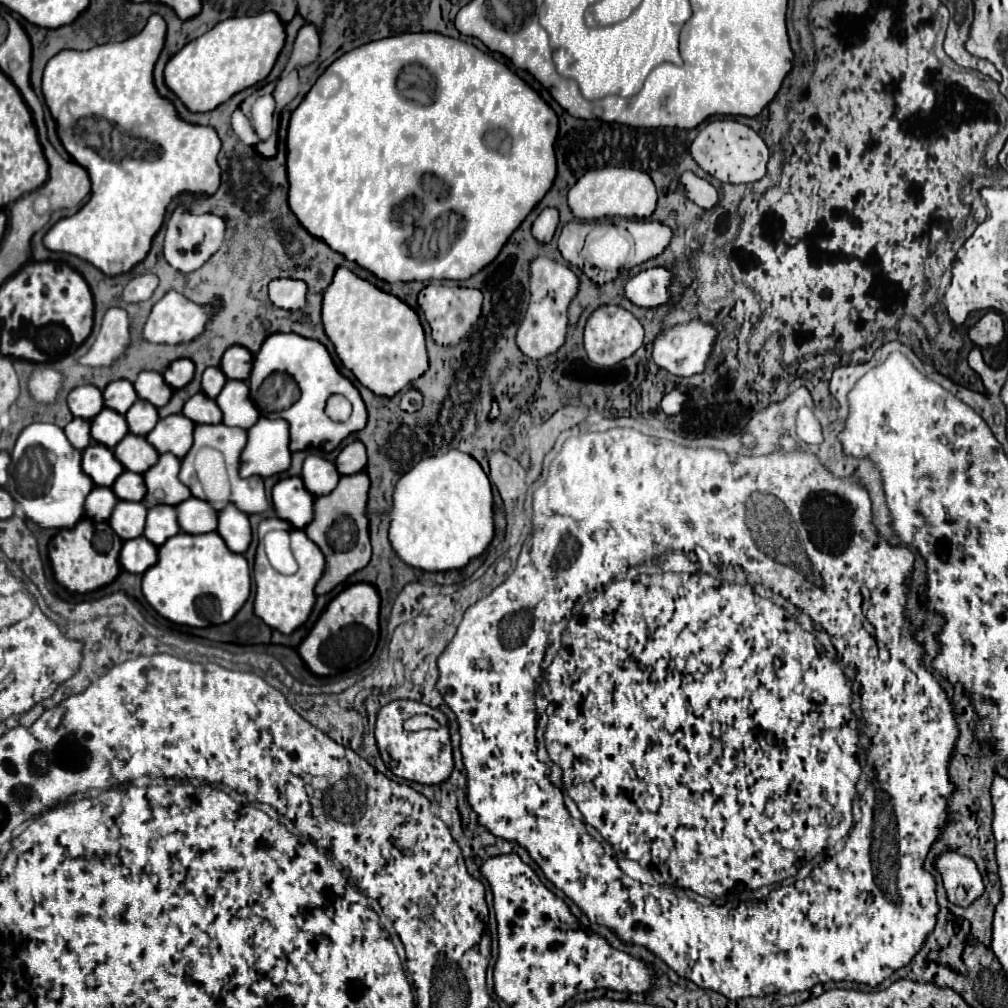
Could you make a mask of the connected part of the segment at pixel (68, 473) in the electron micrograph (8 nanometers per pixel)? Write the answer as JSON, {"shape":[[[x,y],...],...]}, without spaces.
{"shape":[[[30,424],[18,436],[18,442],[10,456],[12,456],[12,462],[8,466],[6,490],[22,506],[24,514],[30,520],[34,520],[36,524],[40,524],[44,528],[72,528],[84,516],[84,500],[86,500],[88,492],[94,488],[94,484],[92,484],[92,480],[88,480],[88,476],[84,476],[84,470],[80,468],[82,452],[72,448],[68,438],[64,436],[62,428],[58,428],[56,424]]]}

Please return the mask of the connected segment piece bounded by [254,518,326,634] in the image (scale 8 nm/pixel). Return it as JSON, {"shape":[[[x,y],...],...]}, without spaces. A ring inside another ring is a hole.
{"shape":[[[266,518],[260,522],[258,526],[258,534],[260,534],[260,544],[256,550],[256,562],[254,562],[254,582],[256,582],[256,600],[254,600],[254,612],[258,618],[262,618],[270,628],[280,630],[282,634],[292,634],[298,626],[302,626],[316,602],[316,594],[314,594],[314,586],[320,580],[326,560],[324,554],[320,552],[320,548],[308,540],[304,530],[292,528],[292,524],[288,524],[286,520],[280,518]],[[270,530],[286,530],[290,534],[292,540],[292,554],[298,562],[298,572],[294,576],[284,576],[282,572],[274,570],[264,554],[264,536]]]}

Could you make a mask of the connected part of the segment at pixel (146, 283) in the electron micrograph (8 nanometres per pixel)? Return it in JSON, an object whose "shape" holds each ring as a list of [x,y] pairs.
{"shape":[[[142,274],[132,278],[124,288],[124,300],[126,302],[142,302],[152,296],[152,292],[158,286],[158,276],[154,274]]]}

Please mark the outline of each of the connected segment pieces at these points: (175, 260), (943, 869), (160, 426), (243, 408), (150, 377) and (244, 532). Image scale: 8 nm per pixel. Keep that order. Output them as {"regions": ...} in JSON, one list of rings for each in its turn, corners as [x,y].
{"regions":[[[[178,206],[168,224],[166,224],[166,235],[164,239],[164,257],[166,261],[180,270],[180,272],[192,272],[200,268],[222,244],[226,232],[226,220],[216,214],[192,214],[188,208]]],[[[946,850],[938,854],[938,858],[934,860],[934,868],[940,872],[946,896],[952,904],[966,908],[982,896],[984,882],[976,868],[976,862],[970,856]]],[[[172,414],[168,418],[158,420],[156,428],[146,436],[146,440],[160,452],[170,452],[178,458],[184,458],[186,452],[192,448],[192,432],[194,422],[188,420],[184,414]]],[[[228,380],[222,392],[216,396],[216,404],[224,414],[222,422],[226,426],[238,426],[248,430],[256,424],[260,416],[248,396],[248,384],[244,380]]],[[[140,372],[134,382],[134,388],[142,400],[154,404],[156,408],[168,404],[174,392],[160,372]]],[[[228,504],[224,510],[220,510],[216,532],[220,532],[226,546],[238,554],[244,554],[252,540],[252,528],[248,522],[248,514],[240,512],[234,504]]]]}

